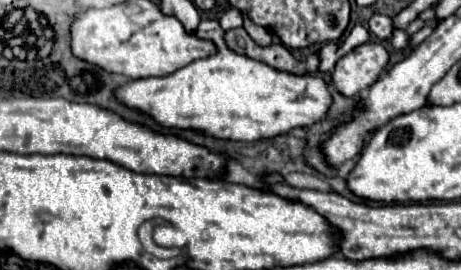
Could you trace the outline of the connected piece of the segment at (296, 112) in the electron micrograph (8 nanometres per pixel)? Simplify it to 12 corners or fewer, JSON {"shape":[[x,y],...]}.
{"shape":[[218,52],[116,100],[162,128],[242,142],[324,118],[322,78]]}

